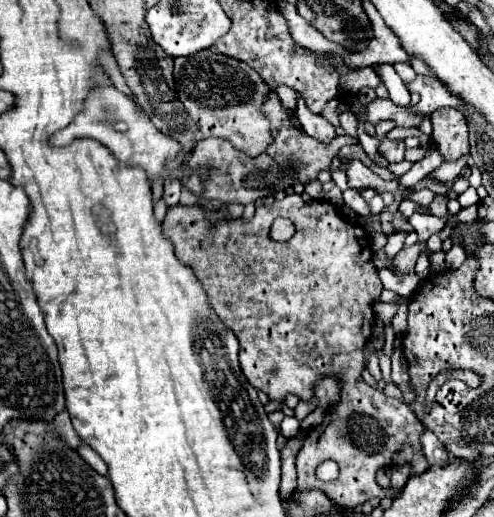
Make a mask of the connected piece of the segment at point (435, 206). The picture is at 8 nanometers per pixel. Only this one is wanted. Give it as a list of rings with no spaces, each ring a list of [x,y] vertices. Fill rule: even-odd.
[[[437,195],[437,197],[435,197],[427,207],[423,207],[423,209],[429,209],[431,215],[441,217],[441,219],[447,221],[447,225],[451,225],[453,215],[449,215],[449,211],[447,211],[447,201],[449,201],[449,197],[445,197],[445,195]]]

